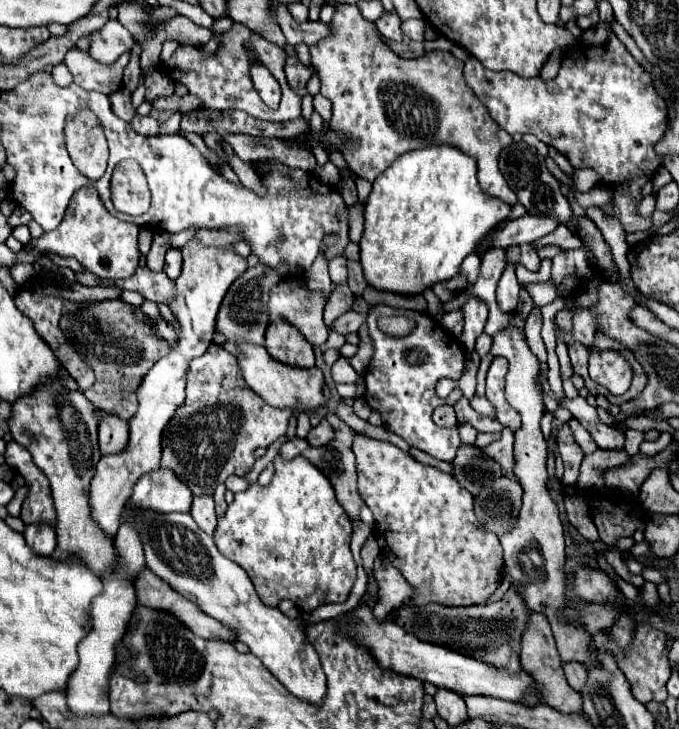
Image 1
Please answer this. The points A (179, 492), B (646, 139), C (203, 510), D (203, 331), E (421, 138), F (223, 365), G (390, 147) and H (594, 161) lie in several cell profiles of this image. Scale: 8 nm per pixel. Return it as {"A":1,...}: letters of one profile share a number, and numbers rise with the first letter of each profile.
{"A":1,"B":2,"C":3,"D":4,"E":5,"F":6,"G":5,"H":2}

